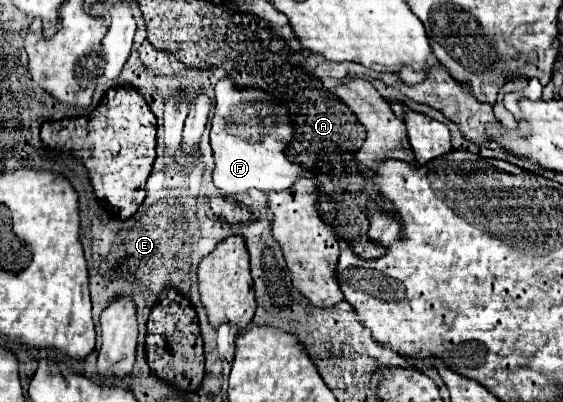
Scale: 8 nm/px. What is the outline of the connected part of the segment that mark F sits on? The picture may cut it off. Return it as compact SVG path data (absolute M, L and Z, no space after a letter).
M213 116L211 148L215 158L213 184L225 194L241 194L251 188L257 188L263 192L287 190L297 180L297 176L301 176L301 172L305 170L299 164L293 164L293 162L287 164L287 158L285 158L285 164L273 164L273 158L269 158L267 148L261 142L253 142L253 140L241 138L241 134L233 134L233 128L227 116Z

